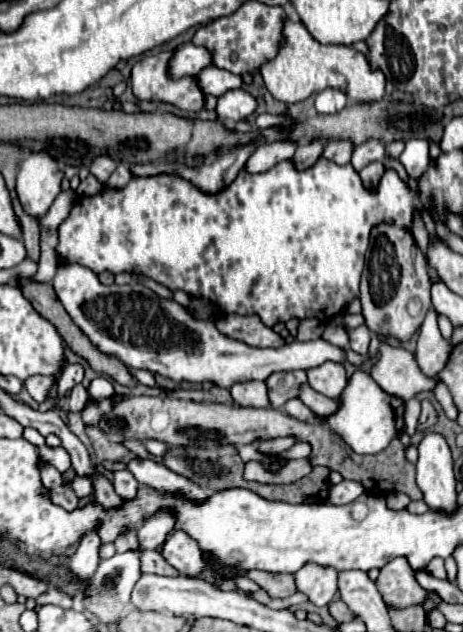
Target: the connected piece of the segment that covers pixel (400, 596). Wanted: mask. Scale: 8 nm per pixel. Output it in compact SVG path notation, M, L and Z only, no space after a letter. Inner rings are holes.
M399 557L397 561L391 561L385 565L379 573L377 587L387 601L387 605L397 605L399 609L423 603L429 593L421 589L413 577L413 569L409 569L409 563Z

